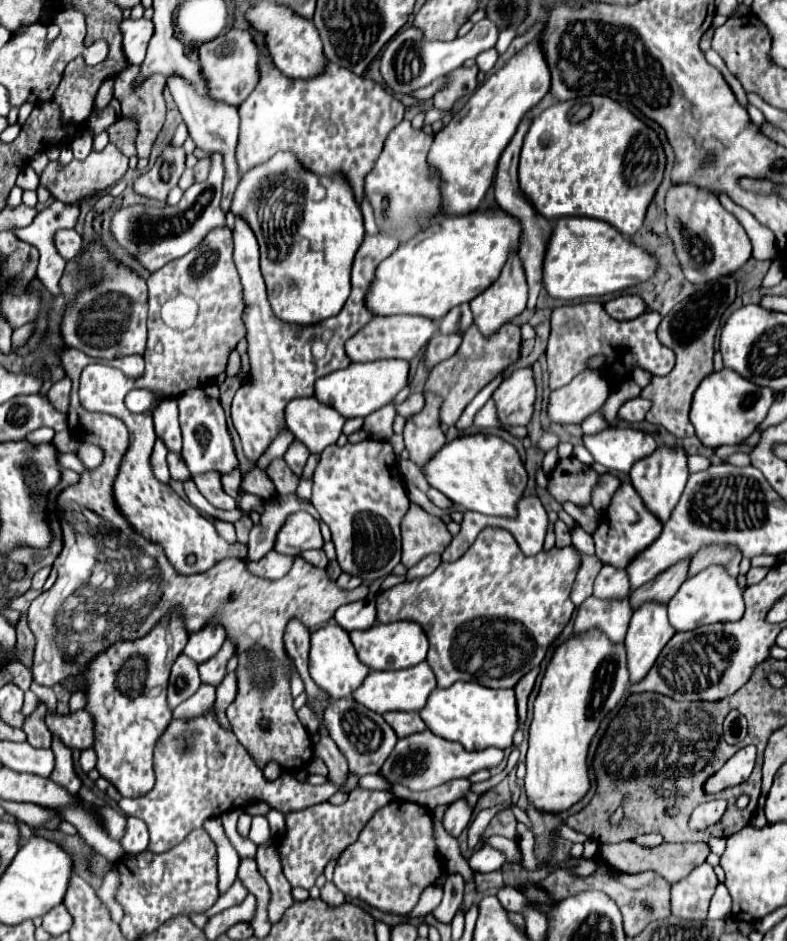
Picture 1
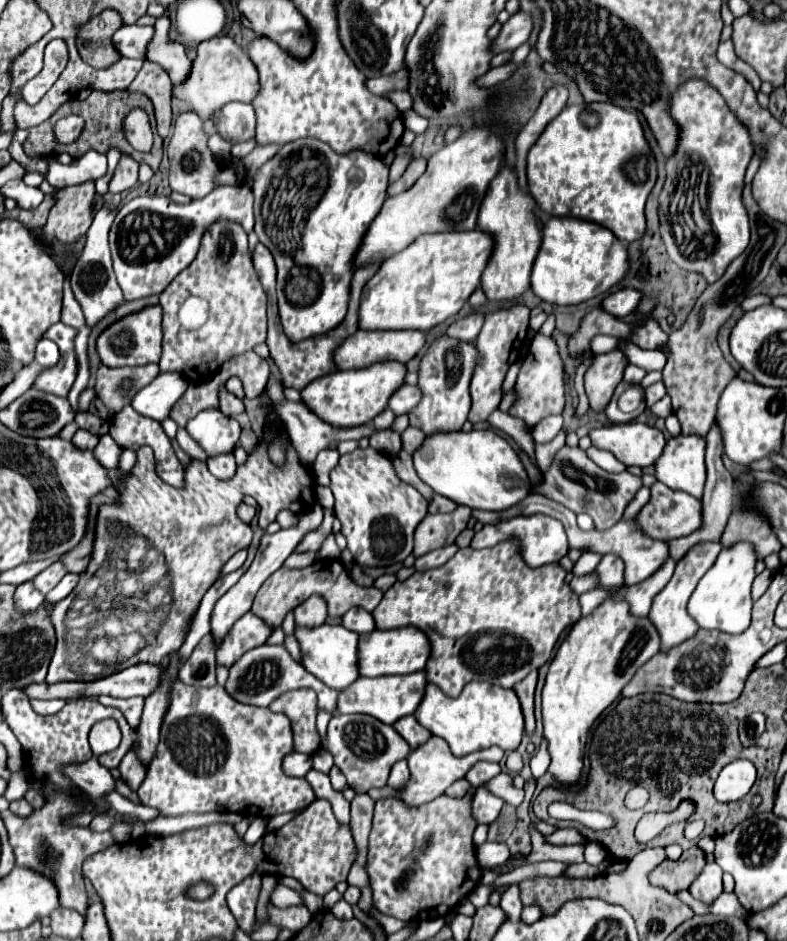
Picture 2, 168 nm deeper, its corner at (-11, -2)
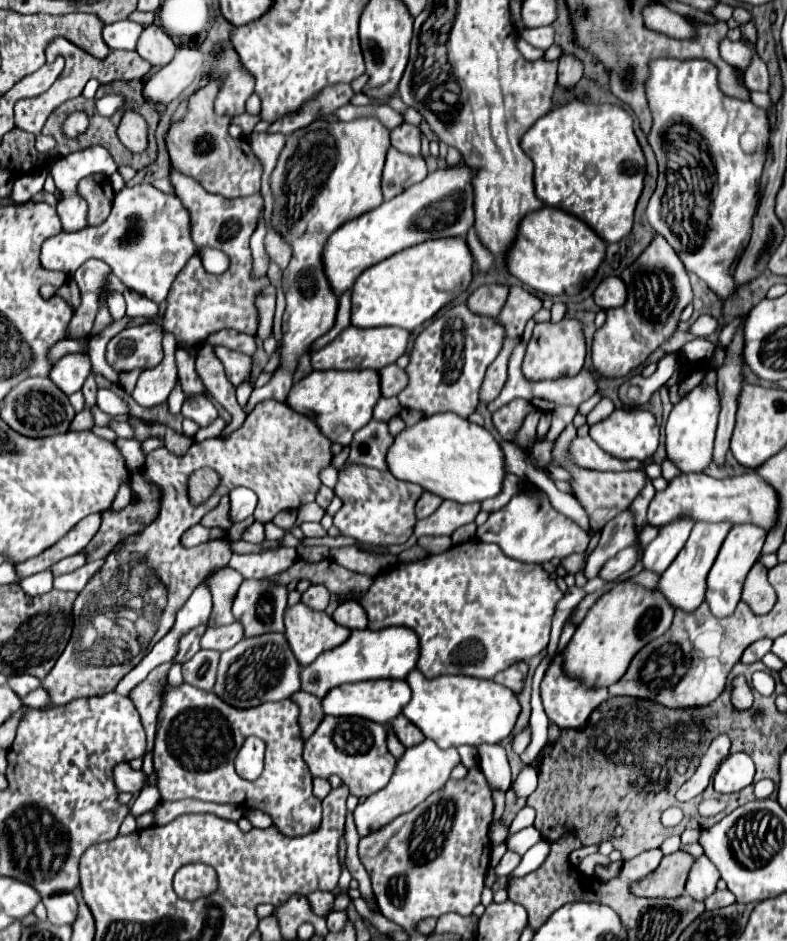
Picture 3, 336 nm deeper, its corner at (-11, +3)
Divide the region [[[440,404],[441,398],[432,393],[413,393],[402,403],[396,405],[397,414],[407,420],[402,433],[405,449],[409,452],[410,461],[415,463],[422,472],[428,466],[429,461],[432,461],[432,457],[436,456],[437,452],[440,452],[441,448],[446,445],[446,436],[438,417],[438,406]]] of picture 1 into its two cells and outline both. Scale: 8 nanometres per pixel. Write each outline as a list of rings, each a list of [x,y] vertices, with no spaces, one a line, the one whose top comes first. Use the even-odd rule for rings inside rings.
[[[413,393],[410,394],[407,399],[405,399],[399,405],[396,405],[396,412],[401,417],[405,419],[421,413],[426,405],[426,400],[424,393]]]
[[[432,393],[424,394],[424,396],[426,405],[423,411],[406,419],[402,433],[410,461],[415,463],[422,472],[429,461],[432,461],[432,457],[446,445],[446,436],[438,417],[441,398]]]

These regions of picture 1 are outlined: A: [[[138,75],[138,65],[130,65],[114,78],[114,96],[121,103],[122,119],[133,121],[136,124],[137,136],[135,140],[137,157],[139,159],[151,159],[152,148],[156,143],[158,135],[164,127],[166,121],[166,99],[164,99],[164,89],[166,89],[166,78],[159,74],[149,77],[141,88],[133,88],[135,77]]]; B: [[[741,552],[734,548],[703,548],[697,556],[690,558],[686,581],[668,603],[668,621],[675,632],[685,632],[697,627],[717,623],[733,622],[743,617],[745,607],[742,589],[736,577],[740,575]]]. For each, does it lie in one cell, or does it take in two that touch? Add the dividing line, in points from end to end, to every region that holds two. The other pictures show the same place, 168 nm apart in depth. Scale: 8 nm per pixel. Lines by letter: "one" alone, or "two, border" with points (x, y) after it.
A: one
B: two, border (686, 578), (711, 564), (720, 565), (728, 574), (735, 578)

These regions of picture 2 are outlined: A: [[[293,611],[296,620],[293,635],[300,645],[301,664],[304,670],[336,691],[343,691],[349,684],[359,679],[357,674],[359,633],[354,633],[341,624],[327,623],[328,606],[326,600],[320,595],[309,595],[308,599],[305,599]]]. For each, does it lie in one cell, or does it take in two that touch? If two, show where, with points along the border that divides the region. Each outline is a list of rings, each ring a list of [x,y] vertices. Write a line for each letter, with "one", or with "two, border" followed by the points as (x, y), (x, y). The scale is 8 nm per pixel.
A: two, border (325, 622), (316, 626), (296, 626)

